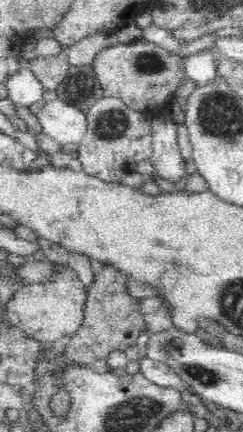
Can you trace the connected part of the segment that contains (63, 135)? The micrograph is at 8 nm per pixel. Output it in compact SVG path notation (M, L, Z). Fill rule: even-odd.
M58 98L45 103L36 117L42 131L64 148L77 146L87 132L86 112Z

